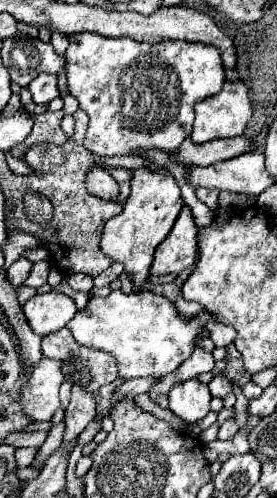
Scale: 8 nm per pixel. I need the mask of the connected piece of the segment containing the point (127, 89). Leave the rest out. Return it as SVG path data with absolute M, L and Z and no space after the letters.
M96 33L70 35L66 83L90 117L84 147L100 157L140 155L152 149L174 153L190 137L194 105L222 91L226 77L220 51L204 43L138 43Z

